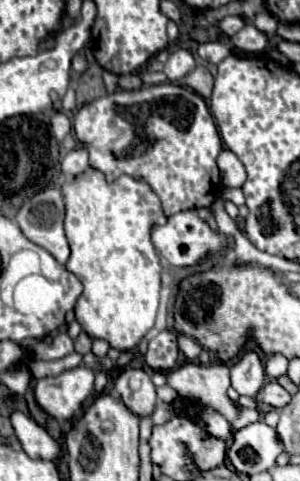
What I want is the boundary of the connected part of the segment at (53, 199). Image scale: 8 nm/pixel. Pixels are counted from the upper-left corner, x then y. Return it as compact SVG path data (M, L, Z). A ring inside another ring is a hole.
M60 187L54 189L44 189L40 193L36 193L32 199L26 199L24 205L18 209L16 213L16 223L20 225L22 233L36 245L40 245L42 249L46 249L58 263L66 263L70 249L68 249L68 241L64 235L64 199L62 199L62 191Z

